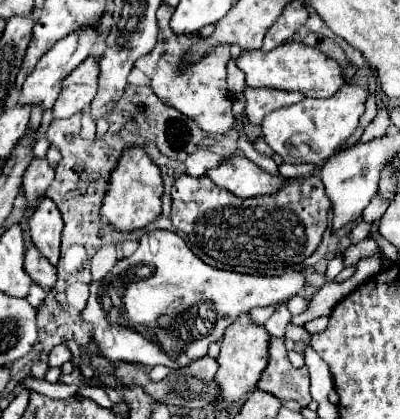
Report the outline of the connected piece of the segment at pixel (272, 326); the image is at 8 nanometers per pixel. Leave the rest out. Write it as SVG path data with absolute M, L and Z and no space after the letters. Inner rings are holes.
M280 305L278 309L276 309L276 313L264 323L264 327L270 331L270 335L272 337L284 337L284 333L286 333L286 325L290 323L290 311L286 309L286 305Z

